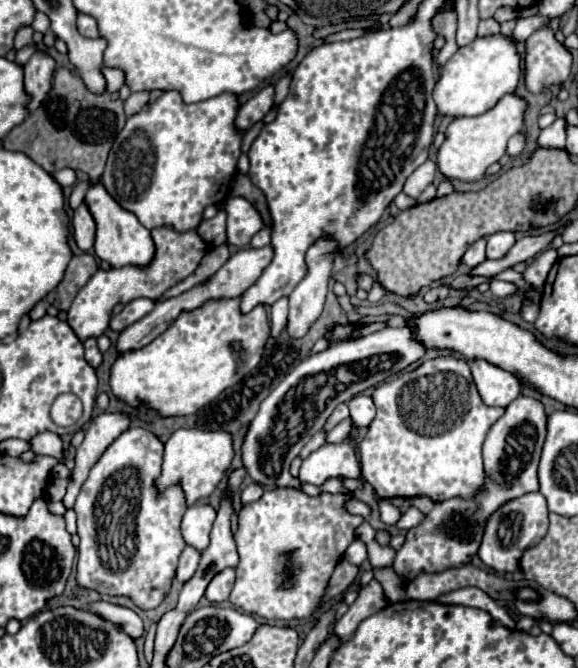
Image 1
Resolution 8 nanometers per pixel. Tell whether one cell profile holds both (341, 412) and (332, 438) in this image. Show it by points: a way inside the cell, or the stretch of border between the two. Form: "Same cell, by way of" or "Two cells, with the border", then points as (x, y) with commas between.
Two cells, with the border (326, 433), (329, 433), (339, 422), (349, 417)

